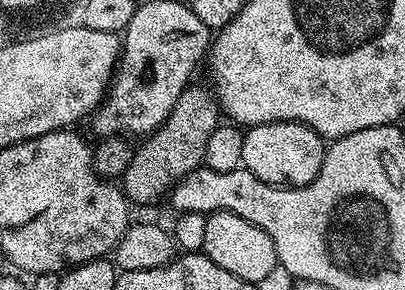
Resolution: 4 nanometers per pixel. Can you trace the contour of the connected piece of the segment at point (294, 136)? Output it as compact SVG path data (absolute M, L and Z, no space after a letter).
M267 122L244 130L243 169L271 186L305 186L318 176L326 149L325 139L303 122Z

